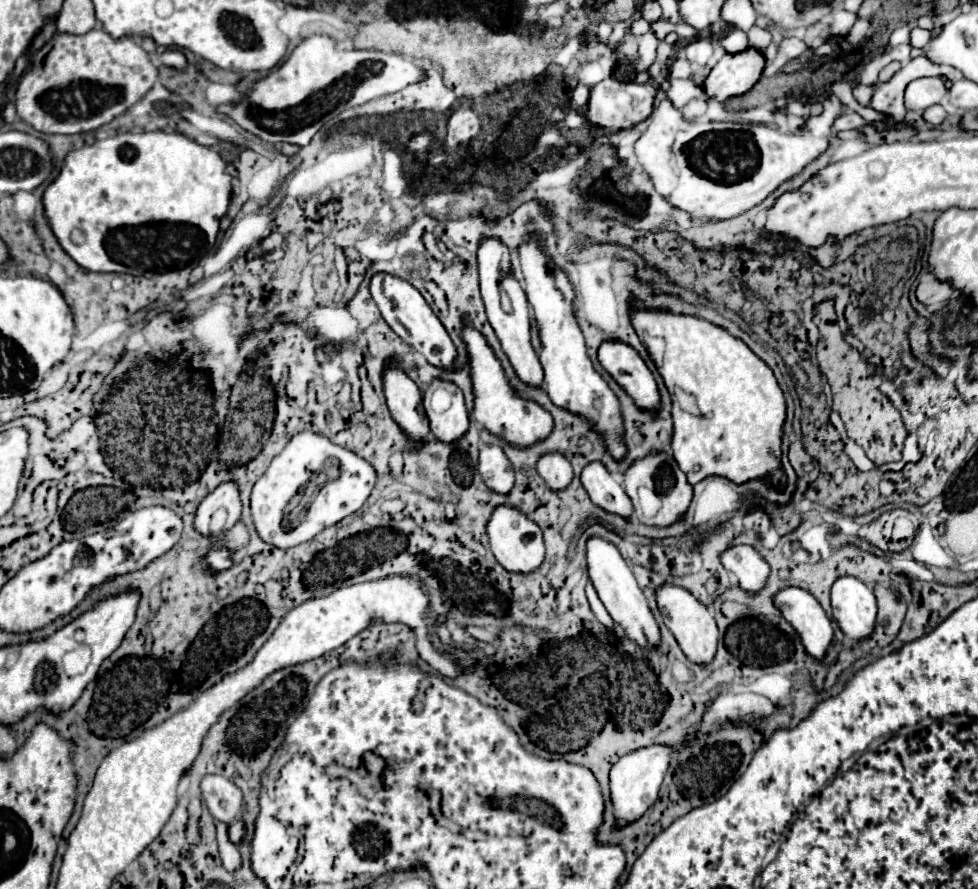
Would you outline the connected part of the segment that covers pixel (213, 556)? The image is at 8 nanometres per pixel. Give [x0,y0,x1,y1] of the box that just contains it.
[206,548,232,572]

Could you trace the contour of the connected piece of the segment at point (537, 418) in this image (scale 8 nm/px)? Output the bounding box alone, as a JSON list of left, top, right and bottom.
[462,326,554,448]

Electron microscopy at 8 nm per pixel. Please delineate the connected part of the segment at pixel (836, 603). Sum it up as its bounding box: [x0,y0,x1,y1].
[832,576,876,642]

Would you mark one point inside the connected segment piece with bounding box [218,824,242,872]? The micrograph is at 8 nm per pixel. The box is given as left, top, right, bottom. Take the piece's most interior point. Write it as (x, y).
(230, 854)

